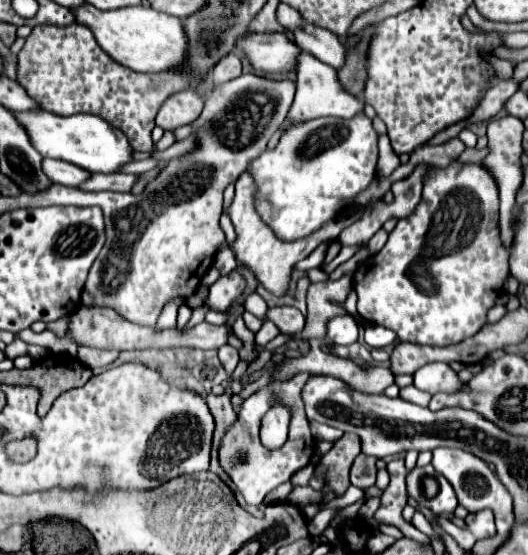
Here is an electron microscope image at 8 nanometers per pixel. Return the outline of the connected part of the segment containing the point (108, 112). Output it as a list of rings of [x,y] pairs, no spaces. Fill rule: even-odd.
[[[72,23],[66,27],[56,25],[36,25],[26,39],[26,45],[22,47],[18,55],[18,77],[16,81],[24,87],[24,91],[46,111],[56,115],[74,115],[74,113],[92,113],[102,119],[106,119],[112,127],[120,129],[134,151],[150,153],[154,149],[152,143],[152,129],[156,113],[160,111],[160,105],[178,91],[188,89],[188,77],[178,73],[136,73],[126,69],[124,65],[116,63],[110,55],[106,55],[100,45],[96,43],[90,29],[86,29],[80,23]]]

